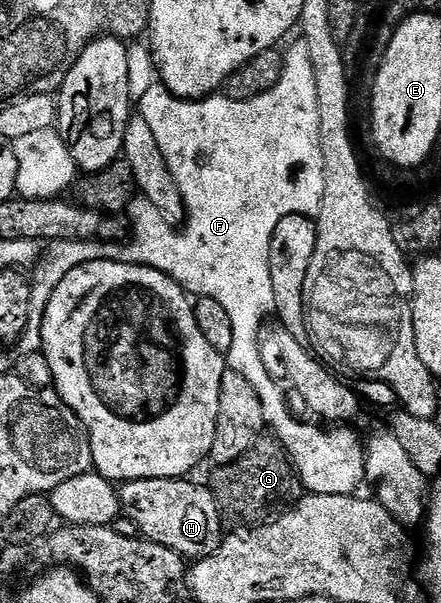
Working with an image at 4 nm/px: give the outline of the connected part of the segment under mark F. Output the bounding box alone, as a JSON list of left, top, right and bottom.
[20,43,366,495]

